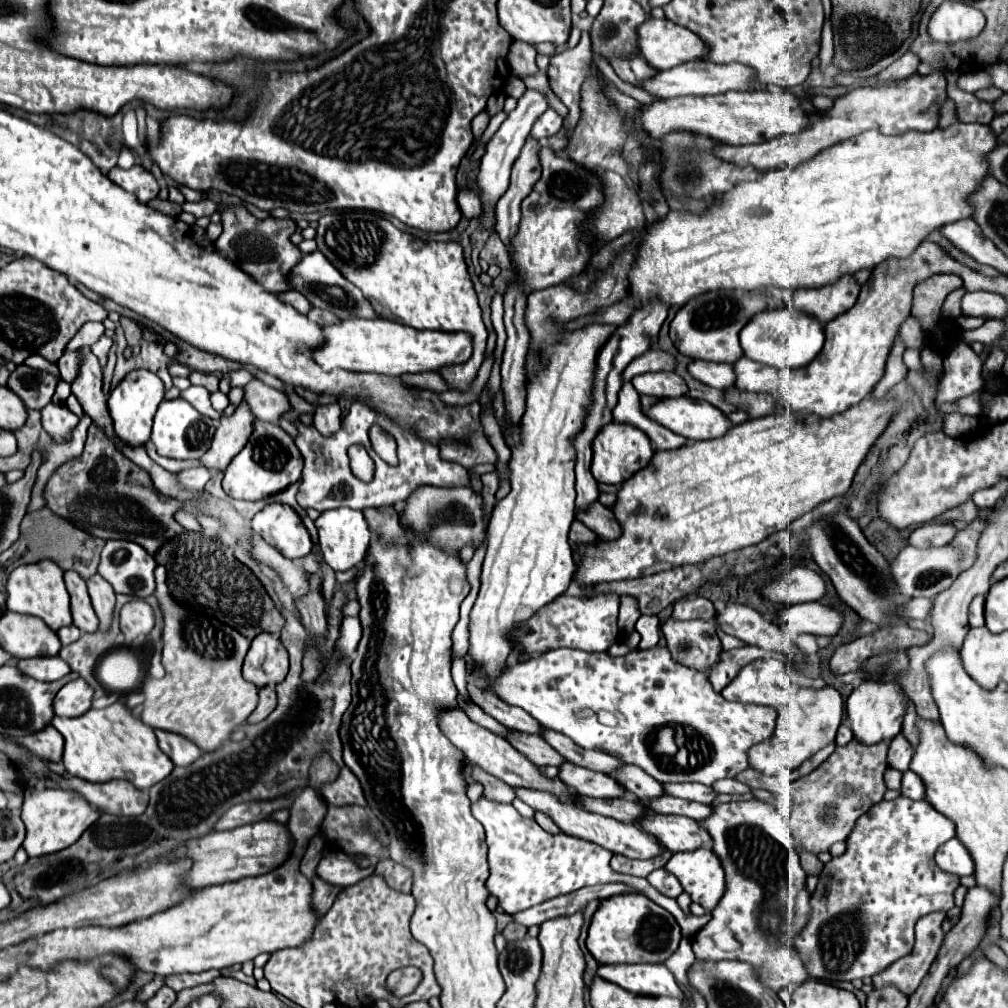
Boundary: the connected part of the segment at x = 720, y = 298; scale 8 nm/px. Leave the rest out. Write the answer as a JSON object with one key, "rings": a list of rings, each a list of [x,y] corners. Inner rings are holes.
{"rings":[[[768,287],[768,291],[764,289],[756,289],[756,291],[742,291],[742,289],[718,289],[718,291],[708,291],[704,295],[698,295],[694,299],[690,299],[672,319],[670,323],[670,339],[674,341],[674,345],[678,347],[678,351],[682,355],[688,355],[692,359],[704,359],[704,361],[718,361],[718,363],[734,363],[742,357],[742,347],[738,341],[738,335],[742,331],[742,327],[752,319],[752,315],[760,313],[760,311],[770,311],[770,309],[778,309],[784,307],[786,299],[784,299],[784,289],[778,287]]]}

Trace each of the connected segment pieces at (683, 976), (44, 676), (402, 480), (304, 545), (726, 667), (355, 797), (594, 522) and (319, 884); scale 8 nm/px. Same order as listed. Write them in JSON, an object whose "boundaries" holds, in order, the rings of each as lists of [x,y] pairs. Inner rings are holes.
{"boundaries":[[[[682,939],[680,945],[678,945],[678,949],[676,949],[676,953],[670,955],[670,957],[664,961],[664,965],[666,965],[666,967],[672,971],[672,975],[676,977],[676,981],[678,981],[680,985],[684,985],[688,991],[694,991],[694,989],[690,987],[690,983],[688,983],[688,969],[692,967],[692,963],[694,963],[694,953],[692,953],[692,947],[690,947],[690,941],[688,941],[688,939]]],[[[58,655],[56,657],[32,657],[32,659],[22,659],[18,663],[18,669],[26,673],[28,677],[40,679],[40,681],[58,681],[60,677],[68,675],[72,669],[66,661],[62,661]]],[[[354,403],[350,407],[350,413],[342,423],[344,423],[344,429],[340,429],[332,437],[322,437],[314,427],[306,427],[300,421],[294,421],[294,425],[300,431],[300,435],[296,437],[296,447],[300,449],[304,457],[302,485],[298,491],[298,503],[304,509],[312,507],[322,513],[328,509],[350,507],[350,509],[362,511],[366,507],[386,507],[386,505],[404,503],[406,497],[420,485],[434,485],[434,487],[470,485],[468,469],[464,469],[460,463],[444,461],[438,453],[438,447],[428,447],[428,443],[420,443],[420,439],[416,439],[414,435],[408,435],[408,431],[400,431],[400,427],[392,427],[388,419],[380,419],[380,415],[376,415],[374,411],[368,411],[368,407],[360,403]],[[372,425],[380,425],[384,431],[388,429],[388,433],[396,439],[398,443],[398,465],[396,467],[390,467],[374,453],[370,439],[368,439],[368,431]],[[354,443],[362,445],[376,463],[376,473],[374,473],[372,483],[360,481],[350,471],[346,451]]],[[[266,505],[252,519],[252,529],[288,559],[300,559],[312,551],[310,533],[290,505]]],[[[744,645],[744,647],[736,649],[736,651],[722,651],[718,665],[712,667],[710,671],[706,671],[710,683],[714,685],[716,691],[722,691],[738,675],[738,671],[744,665],[764,657],[764,653],[766,653],[764,649],[754,647],[754,645]]],[[[342,767],[338,773],[338,779],[322,787],[322,795],[332,805],[362,805],[366,807],[366,799],[362,795],[360,783],[348,767]]],[[[592,503],[592,509],[578,511],[576,519],[580,519],[586,527],[590,527],[602,541],[610,541],[622,535],[622,527],[616,521],[612,509],[604,507],[602,503]]],[[[318,875],[312,877],[312,885],[314,885],[314,909],[320,913],[320,915],[326,915],[326,911],[332,907],[336,895],[342,891],[342,887],[338,885],[330,885],[326,883],[324,879],[320,879]]]]}

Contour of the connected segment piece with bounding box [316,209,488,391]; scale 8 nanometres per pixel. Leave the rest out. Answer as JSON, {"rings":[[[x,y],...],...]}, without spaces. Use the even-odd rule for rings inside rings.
{"rings":[[[330,211],[322,215],[318,223],[318,249],[348,281],[352,281],[366,295],[366,299],[370,299],[378,315],[414,329],[472,333],[474,353],[470,361],[438,371],[452,389],[468,391],[482,365],[488,333],[482,323],[478,297],[464,263],[462,247],[452,241],[424,243],[422,239],[400,231],[390,221],[382,219],[382,215],[372,211]]]}

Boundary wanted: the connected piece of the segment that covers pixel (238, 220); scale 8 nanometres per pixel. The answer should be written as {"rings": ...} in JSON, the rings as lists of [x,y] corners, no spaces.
{"rings":[[[228,205],[228,209],[222,211],[222,225],[224,225],[224,231],[216,239],[216,247],[226,257],[230,257],[234,263],[240,265],[242,271],[246,271],[252,279],[264,285],[266,291],[284,293],[290,289],[288,273],[302,259],[302,251],[290,241],[290,235],[296,231],[296,223],[292,219],[280,219],[280,225],[278,225],[276,217],[258,219],[250,215],[244,207]]]}

